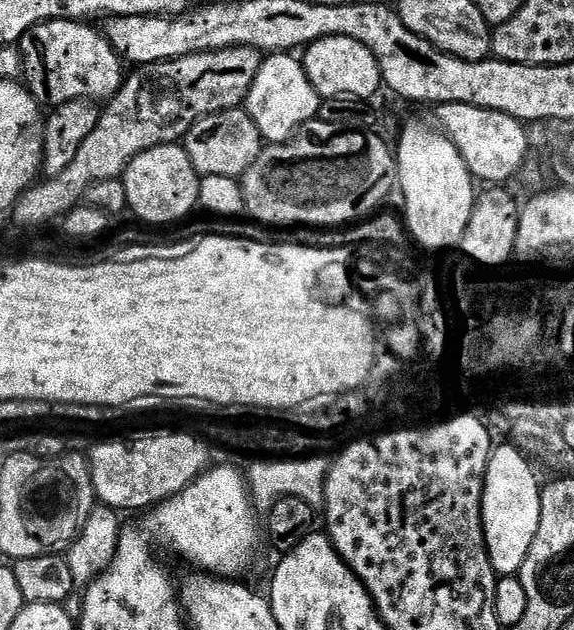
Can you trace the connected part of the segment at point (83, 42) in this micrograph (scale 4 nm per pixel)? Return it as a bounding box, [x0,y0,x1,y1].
[17,20,125,106]

